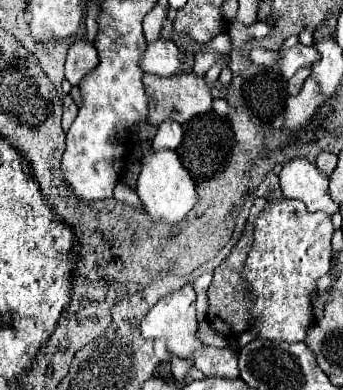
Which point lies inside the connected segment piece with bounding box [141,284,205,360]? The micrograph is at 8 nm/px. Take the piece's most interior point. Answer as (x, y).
(173, 318)

